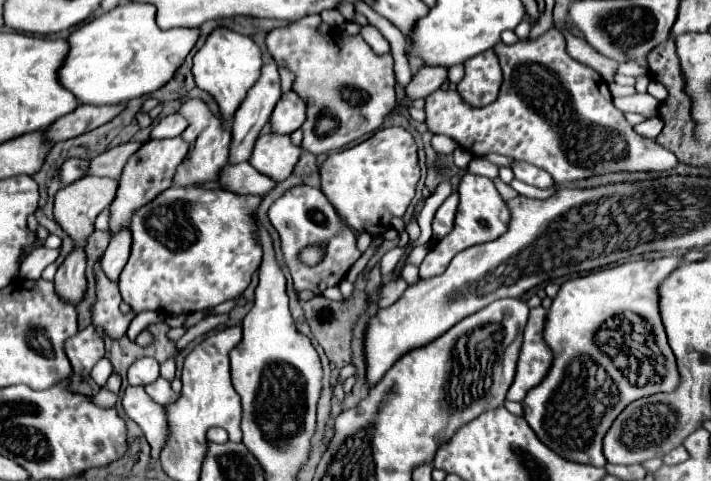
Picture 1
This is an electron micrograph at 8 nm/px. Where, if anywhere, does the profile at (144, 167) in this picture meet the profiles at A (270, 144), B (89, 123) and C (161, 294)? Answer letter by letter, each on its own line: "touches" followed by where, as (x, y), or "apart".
A: apart
B: apart
C: touches (146, 204)

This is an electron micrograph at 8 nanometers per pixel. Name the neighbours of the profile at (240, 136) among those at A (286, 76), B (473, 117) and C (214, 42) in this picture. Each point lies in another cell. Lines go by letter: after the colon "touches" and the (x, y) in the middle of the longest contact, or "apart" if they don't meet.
A: touches (279, 78)
B: apart
C: touches (246, 96)

